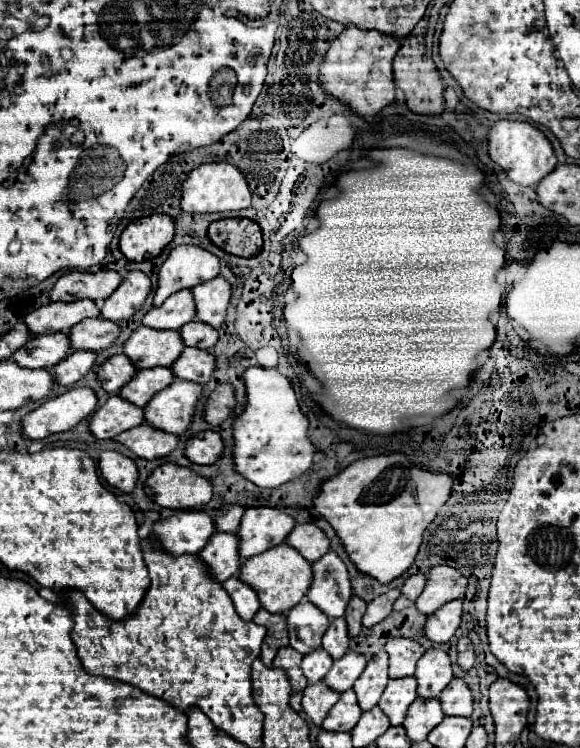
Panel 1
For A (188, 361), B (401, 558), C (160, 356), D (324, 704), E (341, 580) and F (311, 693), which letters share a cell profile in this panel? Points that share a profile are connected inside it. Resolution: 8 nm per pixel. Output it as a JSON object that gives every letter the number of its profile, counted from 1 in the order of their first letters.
{"A":1,"B":2,"C":3,"D":4,"E":5,"F":4}

